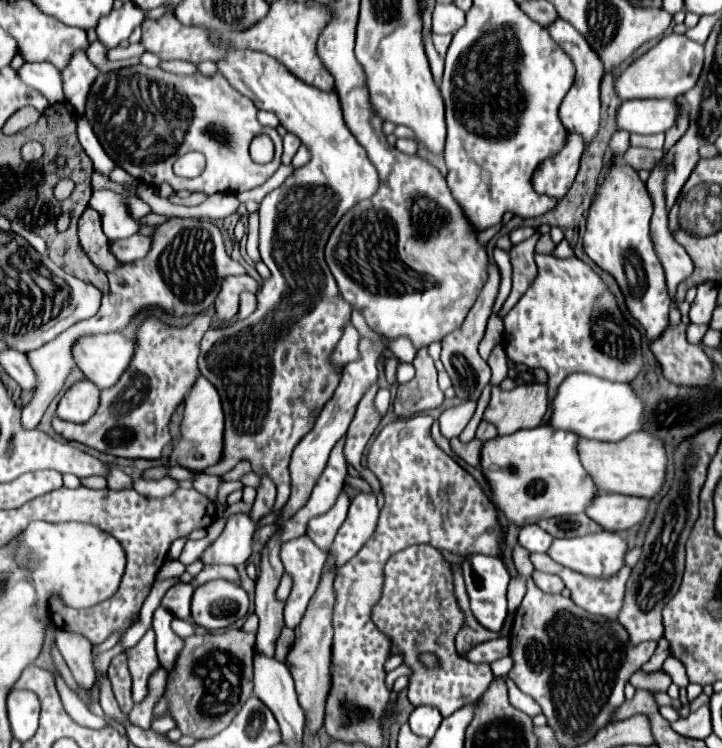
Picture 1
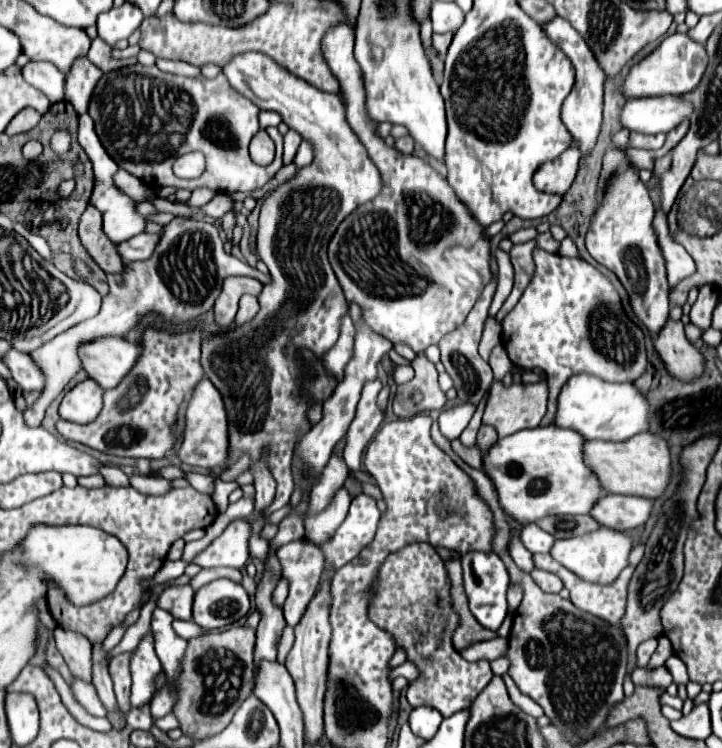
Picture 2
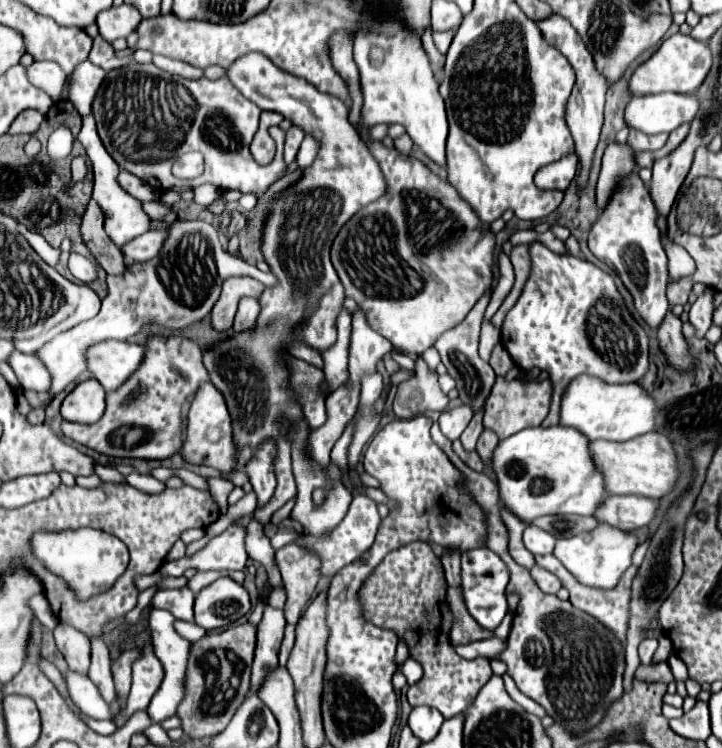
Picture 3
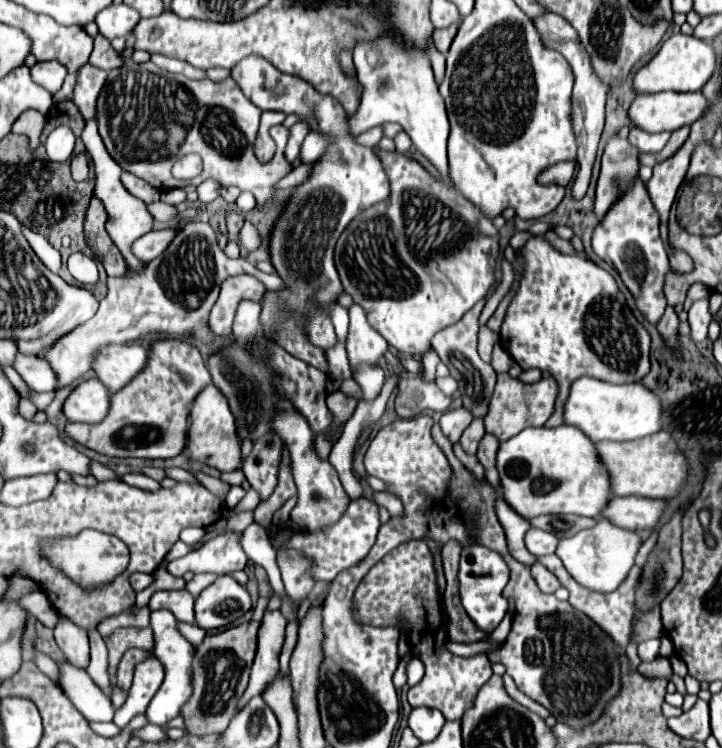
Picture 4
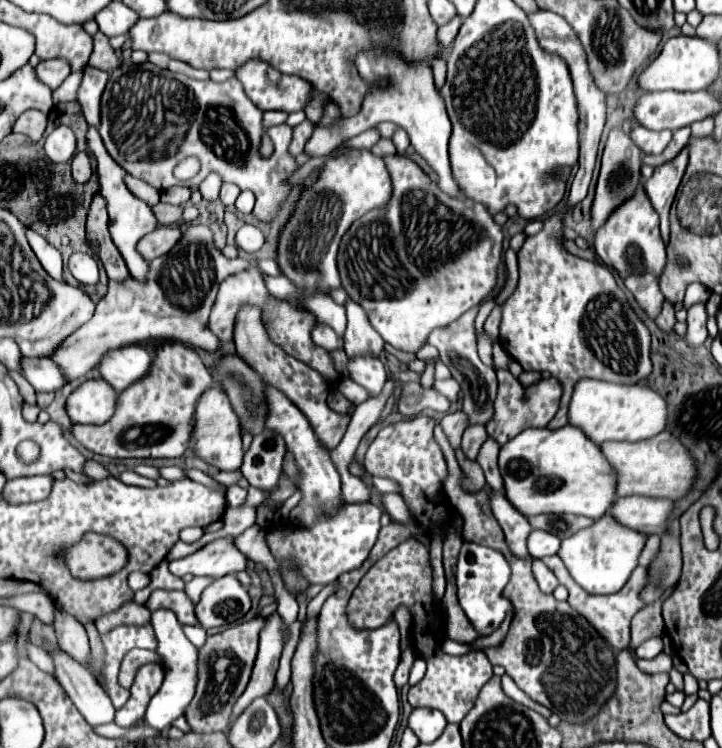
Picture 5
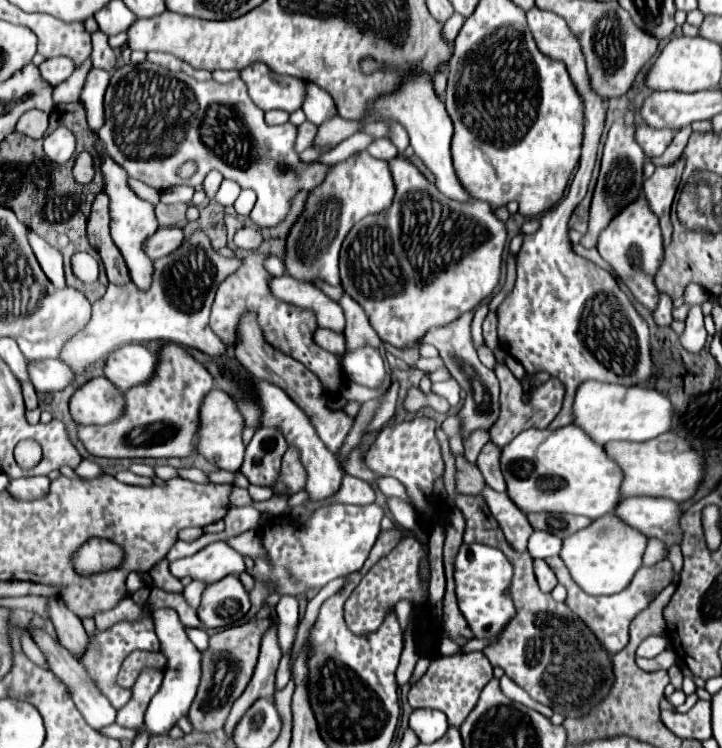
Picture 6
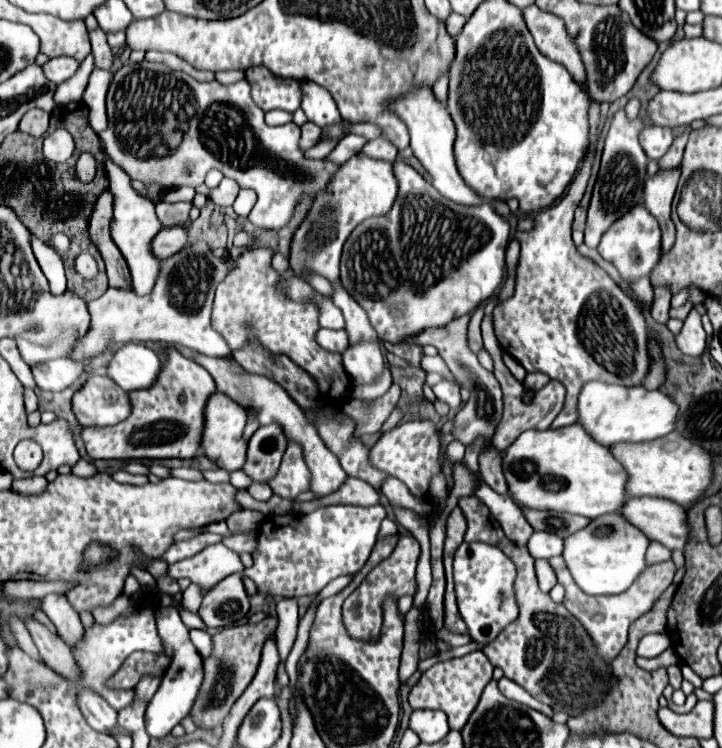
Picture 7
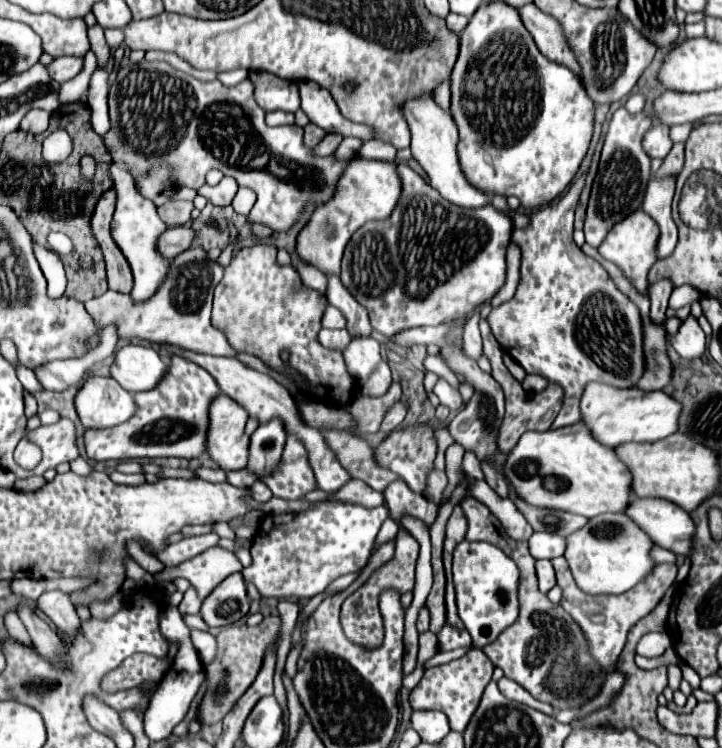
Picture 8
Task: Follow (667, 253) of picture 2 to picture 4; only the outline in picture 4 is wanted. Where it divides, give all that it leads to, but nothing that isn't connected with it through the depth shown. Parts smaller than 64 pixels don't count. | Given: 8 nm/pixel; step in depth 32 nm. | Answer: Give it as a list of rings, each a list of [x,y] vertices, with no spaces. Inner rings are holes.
[[[668,246],[668,256],[670,256],[670,270],[674,274],[688,274],[688,272],[692,272],[694,266],[692,266],[690,256],[686,256],[686,252]]]

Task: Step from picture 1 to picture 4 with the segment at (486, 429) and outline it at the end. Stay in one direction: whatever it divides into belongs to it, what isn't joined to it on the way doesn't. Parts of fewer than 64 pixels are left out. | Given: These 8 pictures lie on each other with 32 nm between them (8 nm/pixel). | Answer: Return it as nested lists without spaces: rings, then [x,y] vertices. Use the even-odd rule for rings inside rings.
[[[486,432],[478,444],[478,460],[482,462],[484,466],[484,474],[486,478],[490,480],[490,484],[494,486],[500,486],[500,480],[498,480],[498,470],[496,470],[496,450],[498,450],[498,438],[496,436],[490,436],[490,432]]]

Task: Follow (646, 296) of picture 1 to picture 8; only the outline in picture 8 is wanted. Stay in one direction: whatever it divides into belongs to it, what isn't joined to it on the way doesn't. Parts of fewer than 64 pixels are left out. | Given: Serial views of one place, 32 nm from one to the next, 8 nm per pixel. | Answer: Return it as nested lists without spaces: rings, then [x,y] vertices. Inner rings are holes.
[[[642,208],[638,212],[632,212],[632,216],[626,216],[626,220],[618,222],[602,240],[602,244],[598,246],[598,252],[618,264],[618,268],[622,268],[622,272],[626,272],[628,280],[638,286],[640,292],[648,290],[648,270],[652,268],[652,264],[658,260],[658,256],[654,256],[654,248],[658,244],[658,224],[654,224],[654,220],[650,216],[646,216],[646,212],[642,212]]]

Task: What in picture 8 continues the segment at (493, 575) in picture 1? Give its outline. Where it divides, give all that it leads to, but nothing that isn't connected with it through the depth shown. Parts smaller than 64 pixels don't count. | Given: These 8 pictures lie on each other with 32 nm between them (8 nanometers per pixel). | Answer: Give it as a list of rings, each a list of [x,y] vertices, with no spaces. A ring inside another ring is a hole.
[[[460,542],[454,550],[454,584],[460,620],[476,648],[494,642],[518,618],[518,566],[500,548],[488,542]]]

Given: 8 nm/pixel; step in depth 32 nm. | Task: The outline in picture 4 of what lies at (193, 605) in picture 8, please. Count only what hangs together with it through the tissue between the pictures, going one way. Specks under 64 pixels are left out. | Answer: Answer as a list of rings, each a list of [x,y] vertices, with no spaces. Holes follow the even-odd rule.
[[[194,574],[194,578],[186,584],[186,590],[192,594],[192,596],[198,596],[208,584],[212,584],[218,576],[214,574]]]

